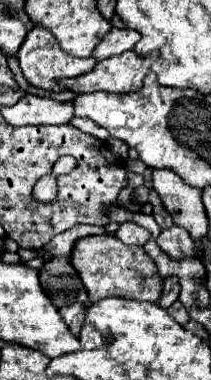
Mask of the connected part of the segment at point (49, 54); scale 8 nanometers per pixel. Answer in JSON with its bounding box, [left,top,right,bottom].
[18,27,96,91]

